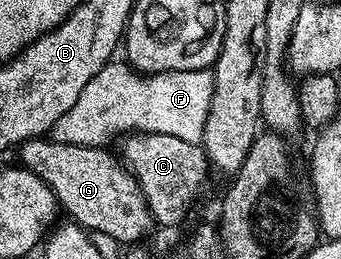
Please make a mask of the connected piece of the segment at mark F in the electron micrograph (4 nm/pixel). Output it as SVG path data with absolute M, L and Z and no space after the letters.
M114 58L83 86L75 106L55 122L51 139L71 146L104 148L112 136L135 132L171 134L201 144L213 98L213 73L208 68L142 74Z

